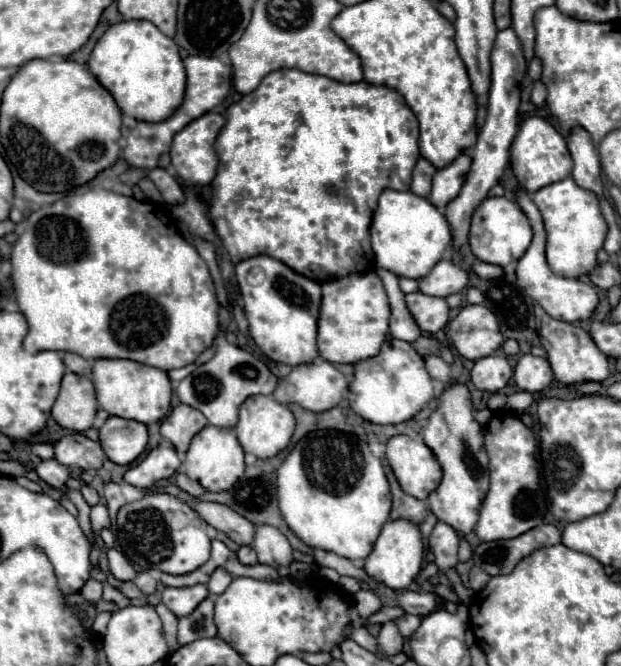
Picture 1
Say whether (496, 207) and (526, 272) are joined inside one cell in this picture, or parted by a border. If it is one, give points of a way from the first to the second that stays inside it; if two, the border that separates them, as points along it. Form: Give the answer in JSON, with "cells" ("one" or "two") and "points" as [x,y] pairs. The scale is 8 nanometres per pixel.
{"cells":"two","points":[[514,265],[516,261],[519,261],[519,258],[523,257],[533,239],[533,231],[529,219],[526,214],[523,214],[516,200]]}

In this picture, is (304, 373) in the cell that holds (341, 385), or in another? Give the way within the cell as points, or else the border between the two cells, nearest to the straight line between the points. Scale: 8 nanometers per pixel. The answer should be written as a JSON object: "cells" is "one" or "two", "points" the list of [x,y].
{"cells":"one","points":[[338,388]]}

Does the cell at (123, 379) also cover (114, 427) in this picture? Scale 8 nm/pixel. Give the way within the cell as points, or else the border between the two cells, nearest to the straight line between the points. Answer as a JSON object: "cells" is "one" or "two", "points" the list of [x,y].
{"cells":"two","points":[[111,416],[118,416],[119,418],[136,420],[137,422],[142,422],[146,425]]}

